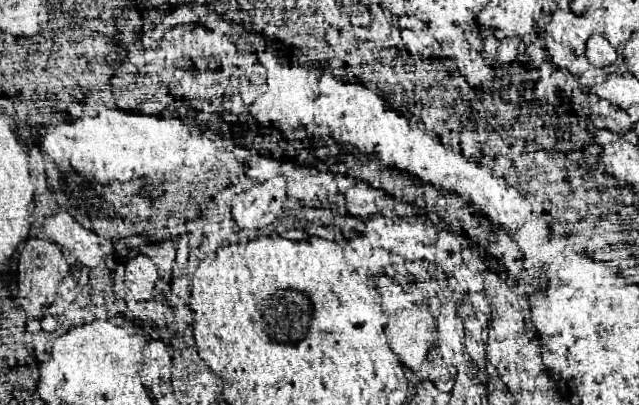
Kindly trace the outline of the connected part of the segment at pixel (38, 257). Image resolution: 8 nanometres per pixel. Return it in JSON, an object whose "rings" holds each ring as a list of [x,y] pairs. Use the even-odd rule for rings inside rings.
{"rings":[[[32,237],[24,243],[24,249],[20,253],[20,267],[18,267],[18,305],[28,317],[42,319],[48,313],[50,303],[58,295],[58,285],[66,277],[70,265],[68,255],[62,251],[62,247],[54,245],[50,239]]]}

